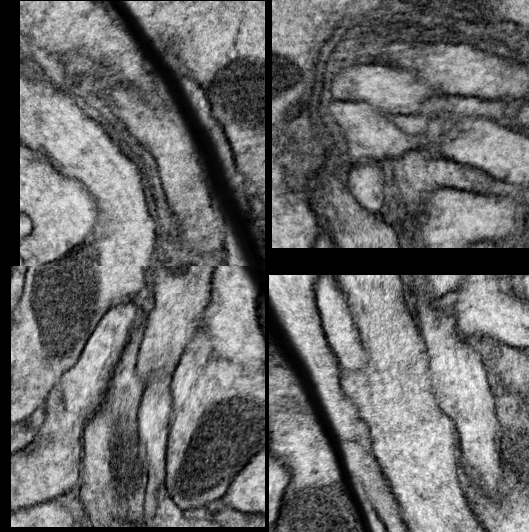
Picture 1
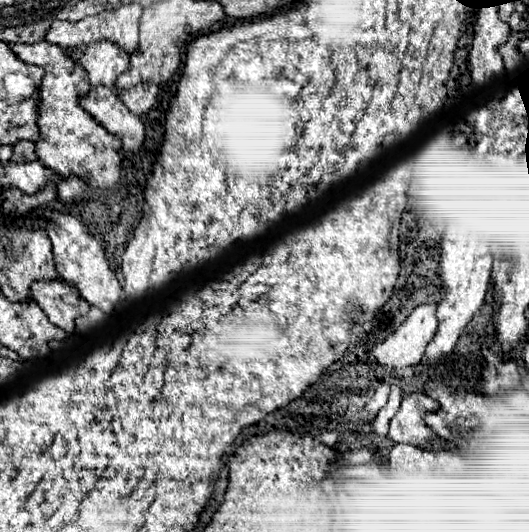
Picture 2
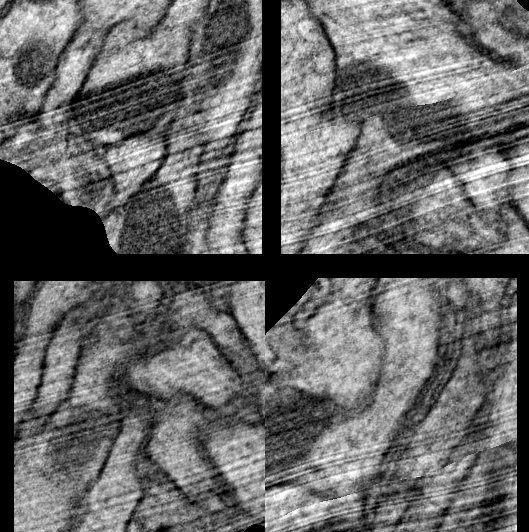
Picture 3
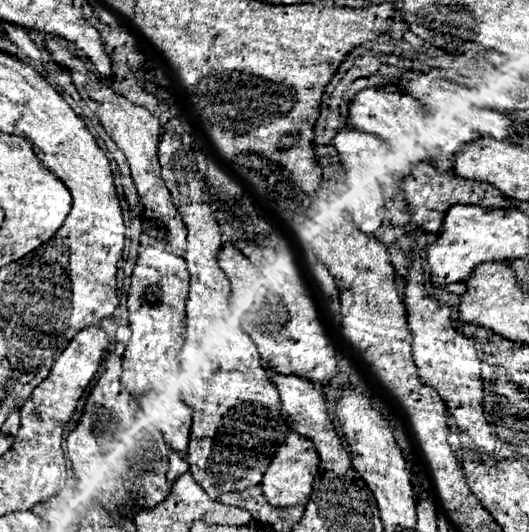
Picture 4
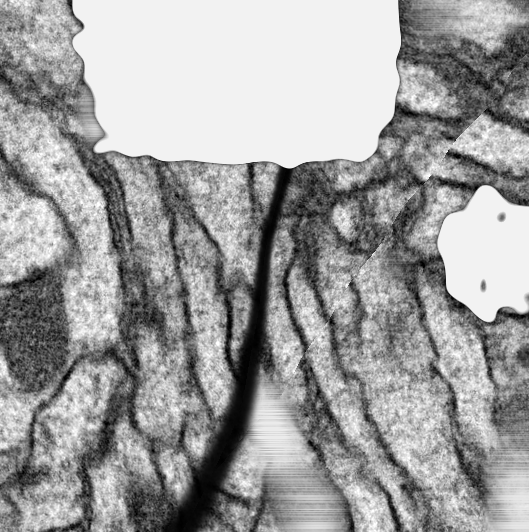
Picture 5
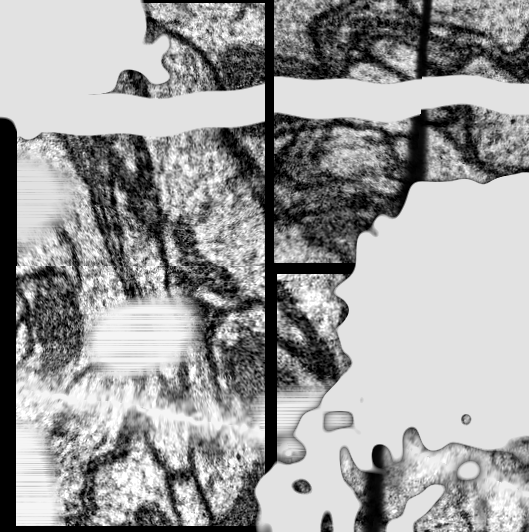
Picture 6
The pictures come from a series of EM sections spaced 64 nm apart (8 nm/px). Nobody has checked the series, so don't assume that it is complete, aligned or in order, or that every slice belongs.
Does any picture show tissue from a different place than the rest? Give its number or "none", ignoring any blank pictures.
2

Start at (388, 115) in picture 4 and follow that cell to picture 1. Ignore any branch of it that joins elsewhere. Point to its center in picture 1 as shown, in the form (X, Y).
(383, 85)

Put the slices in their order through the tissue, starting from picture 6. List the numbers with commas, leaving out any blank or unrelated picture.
6, 3, 5, 1, 4

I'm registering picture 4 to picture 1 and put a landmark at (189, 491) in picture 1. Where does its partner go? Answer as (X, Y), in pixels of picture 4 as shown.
(220, 478)

